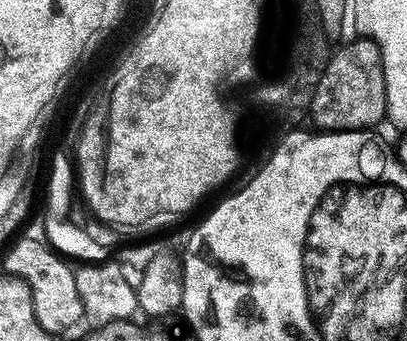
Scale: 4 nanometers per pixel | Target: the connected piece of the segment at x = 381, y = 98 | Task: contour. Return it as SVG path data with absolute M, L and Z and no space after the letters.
M361 36L355 42L342 46L327 61L326 68L320 76L319 84L310 99L308 113L314 117L319 131L337 132L339 130L368 130L377 127L378 121L386 118L386 81L382 71L382 57L375 42Z

